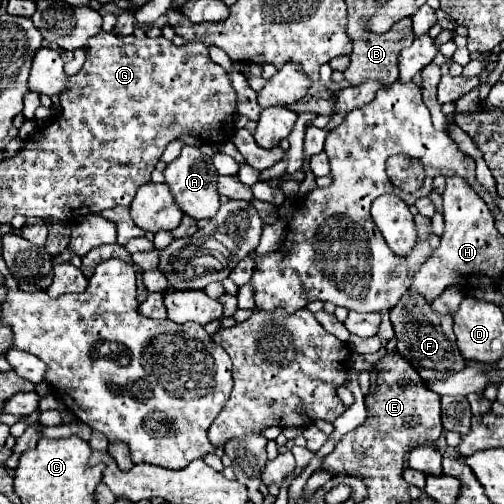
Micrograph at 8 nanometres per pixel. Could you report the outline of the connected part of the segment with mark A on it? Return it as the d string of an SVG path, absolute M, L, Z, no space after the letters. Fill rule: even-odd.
M184 146L180 158L176 158L174 162L168 164L168 168L164 170L166 176L166 184L170 186L170 192L174 196L174 202L178 202L180 210L184 214L188 214L194 220L202 220L202 218L212 218L218 208L220 208L220 194L216 190L216 180L218 180L218 172L212 164L212 160L202 154L198 148L192 146Z

